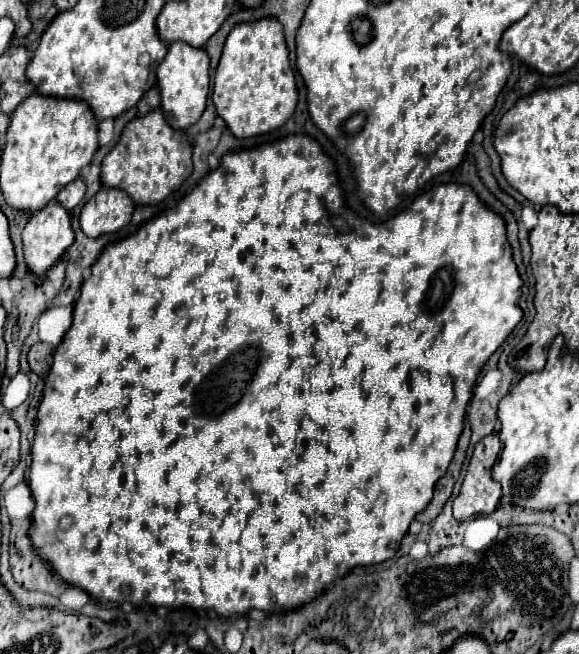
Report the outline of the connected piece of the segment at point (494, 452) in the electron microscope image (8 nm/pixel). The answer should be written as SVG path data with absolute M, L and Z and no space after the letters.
M498 434L482 438L472 452L462 488L452 504L456 520L466 520L476 514L492 514L500 502L500 486L492 478L492 466L500 452Z

